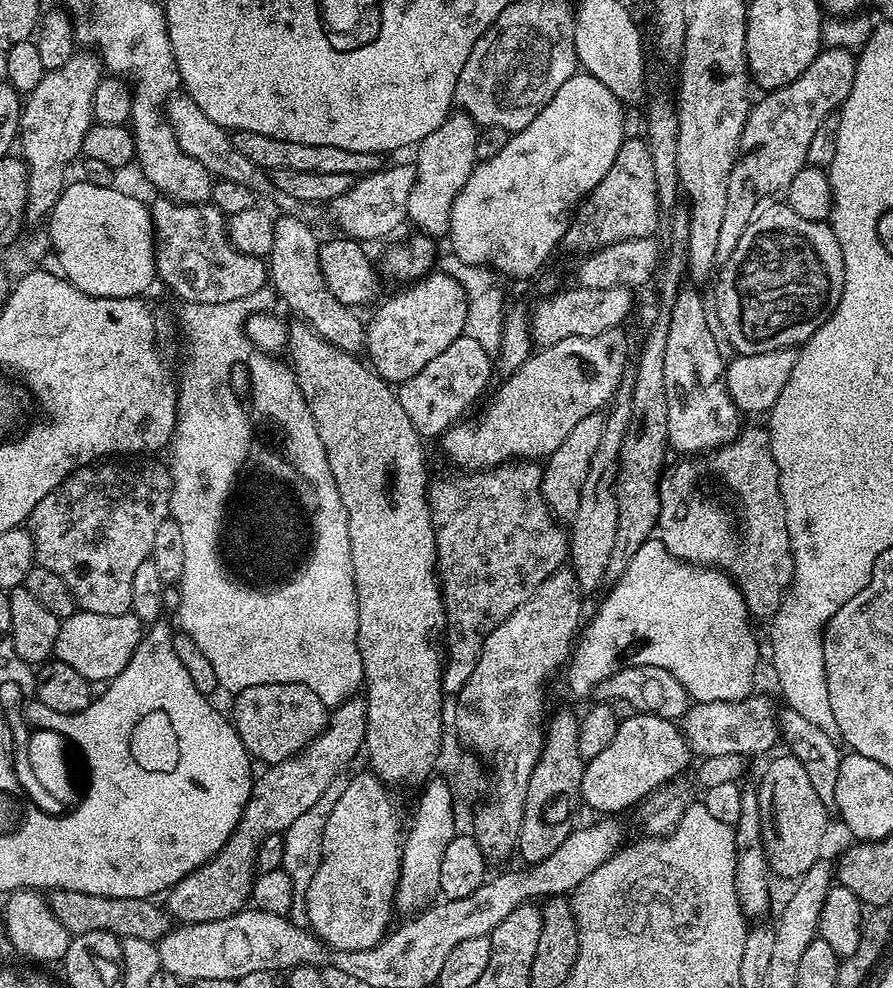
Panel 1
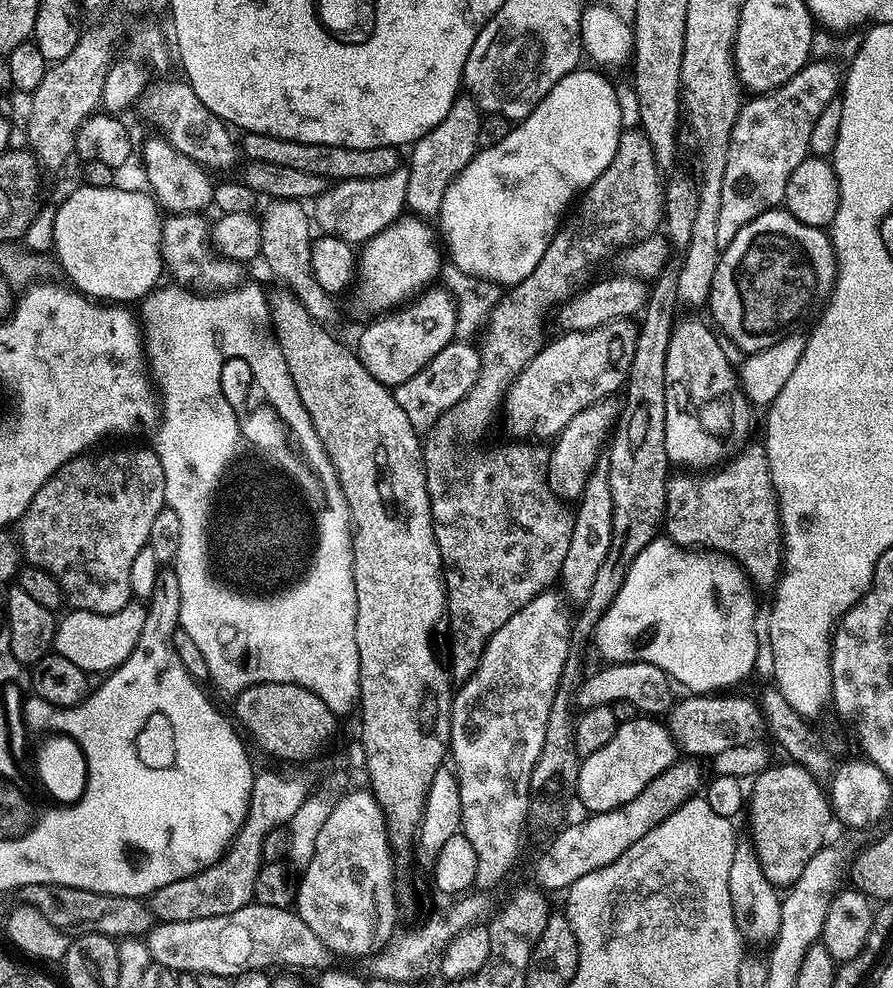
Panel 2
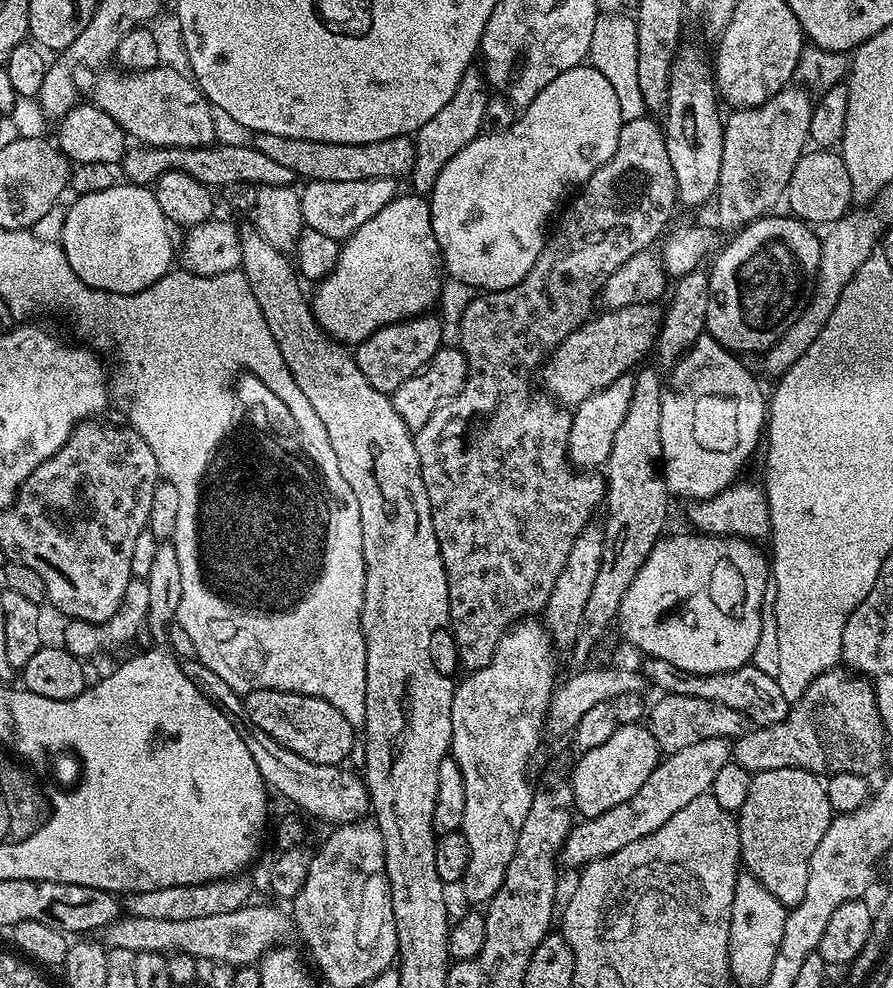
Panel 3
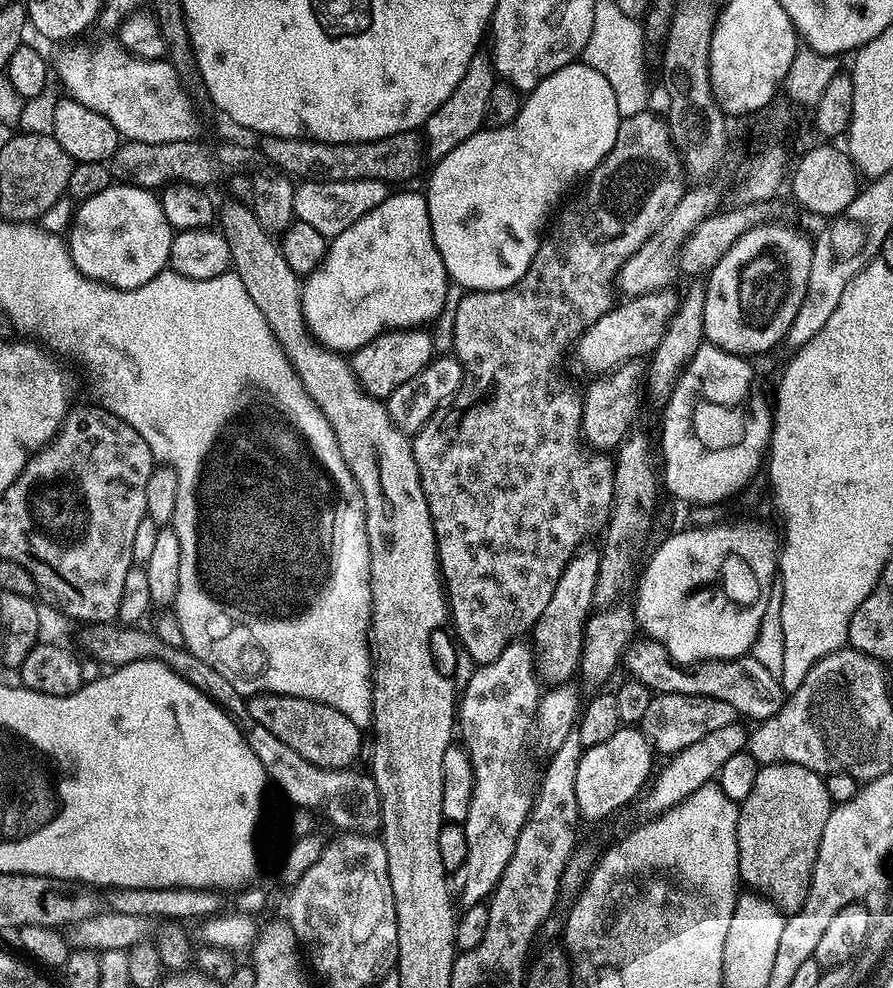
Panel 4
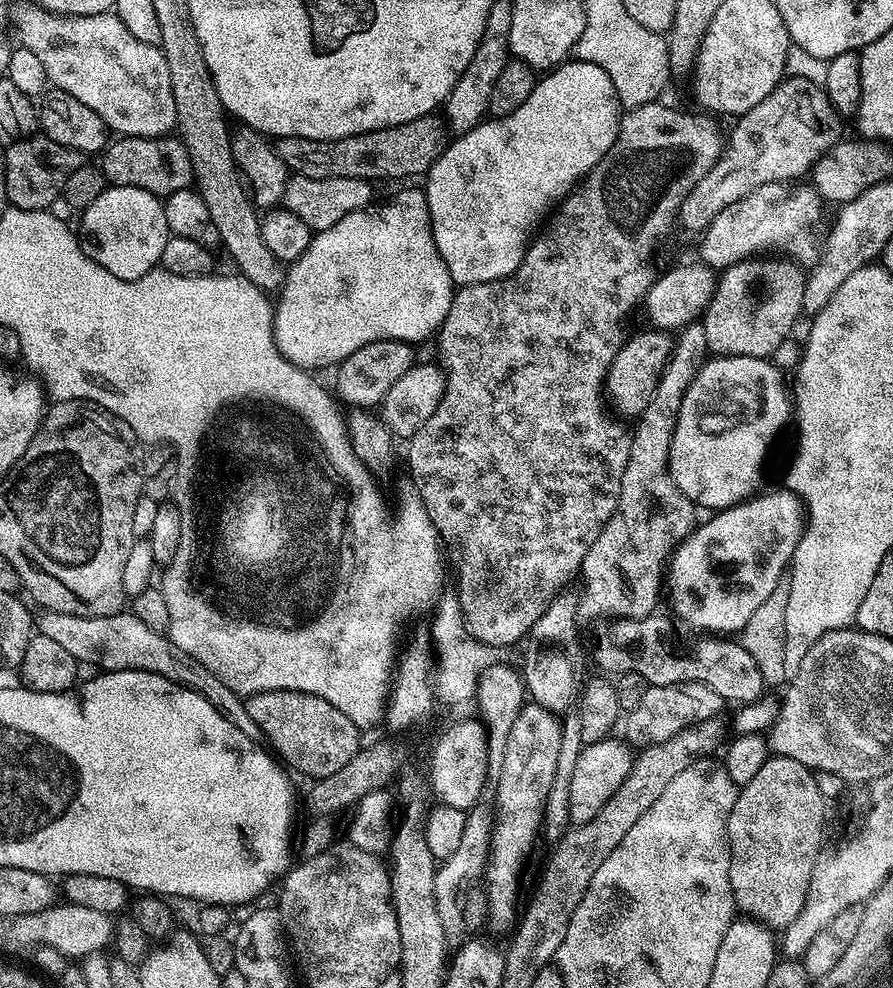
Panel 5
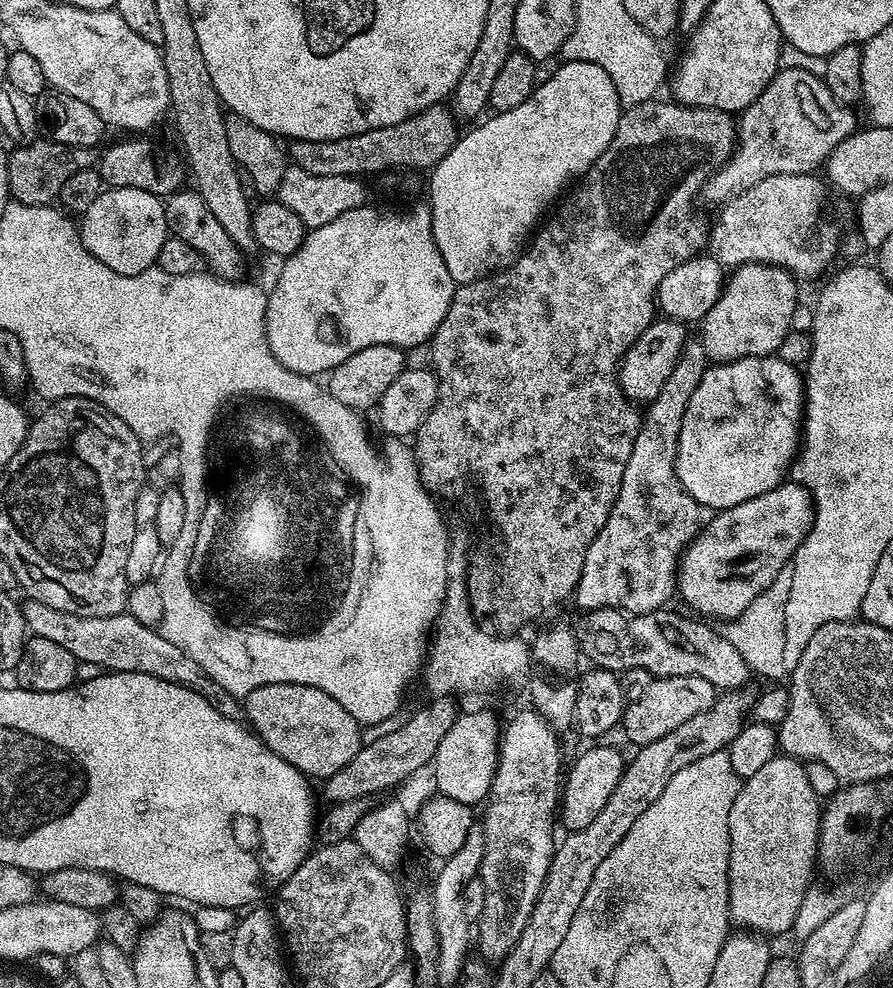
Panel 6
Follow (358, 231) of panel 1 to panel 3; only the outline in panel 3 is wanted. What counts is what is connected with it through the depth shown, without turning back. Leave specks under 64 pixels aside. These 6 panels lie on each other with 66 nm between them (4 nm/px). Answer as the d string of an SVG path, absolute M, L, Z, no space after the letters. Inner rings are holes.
M370 178L358 182L310 180L303 187L300 192L300 205L305 225L318 230L318 234L326 234L326 238L334 238L341 242L352 236L358 230L358 226L370 222L370 218L374 218L378 210L382 210L398 195L397 181L386 178Z

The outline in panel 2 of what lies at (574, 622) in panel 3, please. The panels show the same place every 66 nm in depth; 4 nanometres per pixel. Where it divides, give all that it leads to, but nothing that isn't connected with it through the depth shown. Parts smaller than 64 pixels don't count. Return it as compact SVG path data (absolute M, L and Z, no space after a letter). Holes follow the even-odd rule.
M601 462L590 474L586 482L584 492L578 497L578 504L574 510L576 521L574 530L570 534L570 550L566 550L566 562L562 562L562 570L558 581L559 587L564 587L564 592L573 600L576 606L581 606L586 602L593 589L594 578L597 577L598 570L602 567L602 562L606 559L606 554L610 549L611 522L613 521L613 502L611 502L610 482L608 481L608 465Z

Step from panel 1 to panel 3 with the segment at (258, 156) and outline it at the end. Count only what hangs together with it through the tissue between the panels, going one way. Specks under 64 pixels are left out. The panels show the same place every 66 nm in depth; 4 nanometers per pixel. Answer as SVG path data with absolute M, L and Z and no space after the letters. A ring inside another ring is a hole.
M255 133L250 143L253 148L262 150L266 158L294 170L301 181L318 182L358 182L370 178L386 178L399 181L400 176L411 173L416 158L416 145L412 136L395 136L382 142L365 144L339 144L338 142L314 142L306 138L282 138L278 134Z

